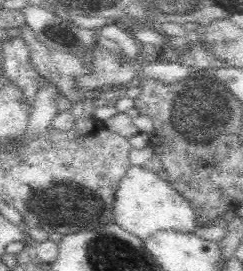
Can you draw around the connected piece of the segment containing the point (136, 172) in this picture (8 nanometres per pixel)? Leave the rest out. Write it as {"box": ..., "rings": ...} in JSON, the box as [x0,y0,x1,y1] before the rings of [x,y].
{"box":[111,166,197,239],"rings":[[[131,166],[123,174],[113,192],[111,212],[115,224],[140,239],[162,230],[193,233],[197,227],[195,213],[187,200],[171,188],[165,179],[160,179],[157,173],[145,170],[142,166]]]}

